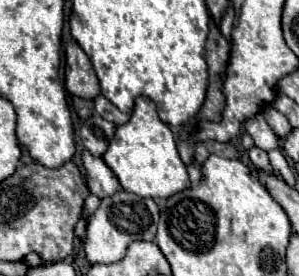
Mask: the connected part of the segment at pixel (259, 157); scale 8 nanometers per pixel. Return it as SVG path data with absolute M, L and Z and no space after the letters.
M259 147L249 149L249 159L251 159L251 163L253 163L257 169L261 169L261 171L265 171L265 173L273 173L273 167L271 167L271 163L269 163L269 159L267 159L267 153L265 153L263 149L259 149Z

